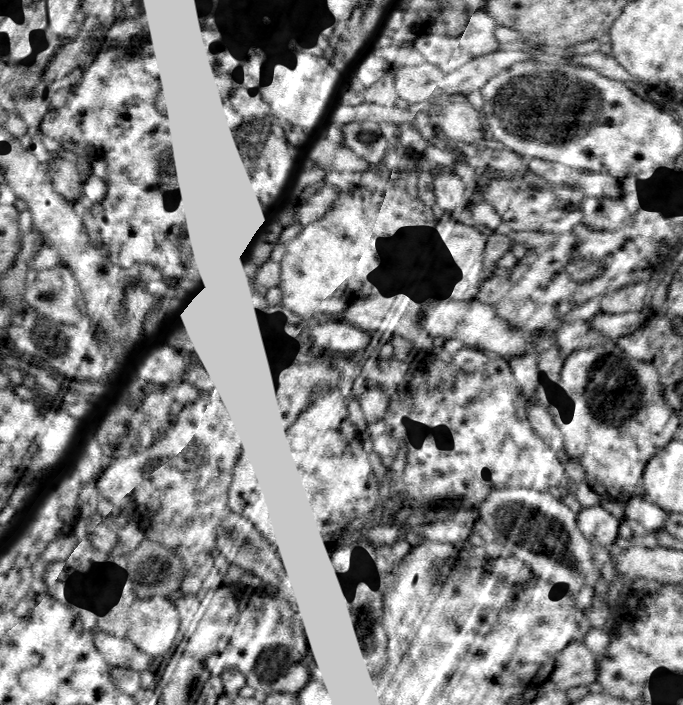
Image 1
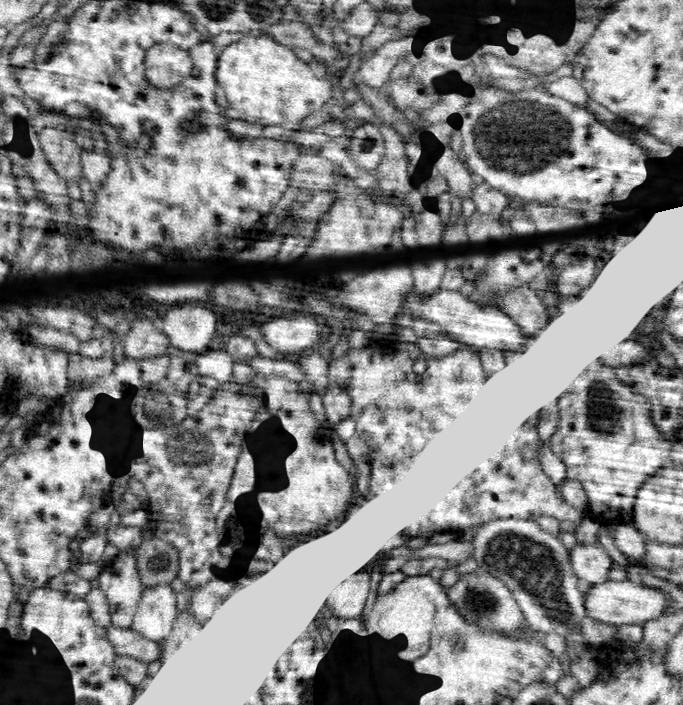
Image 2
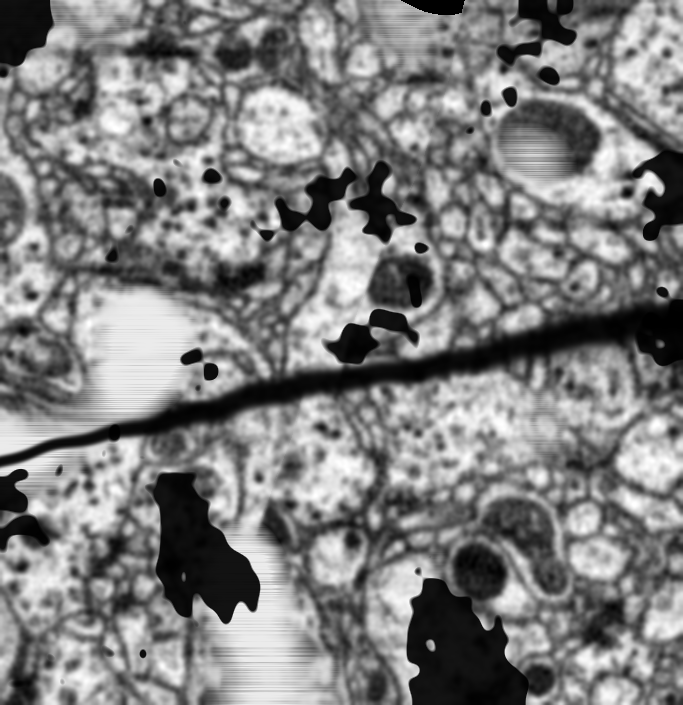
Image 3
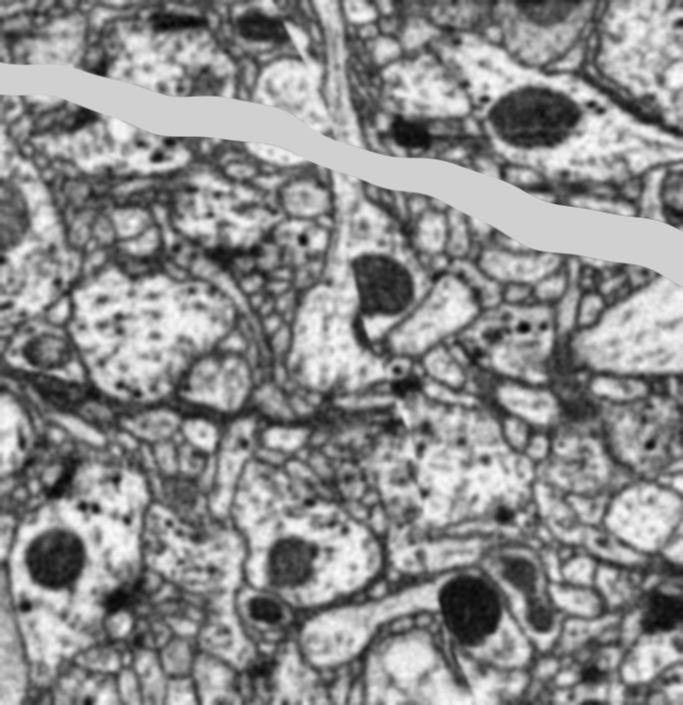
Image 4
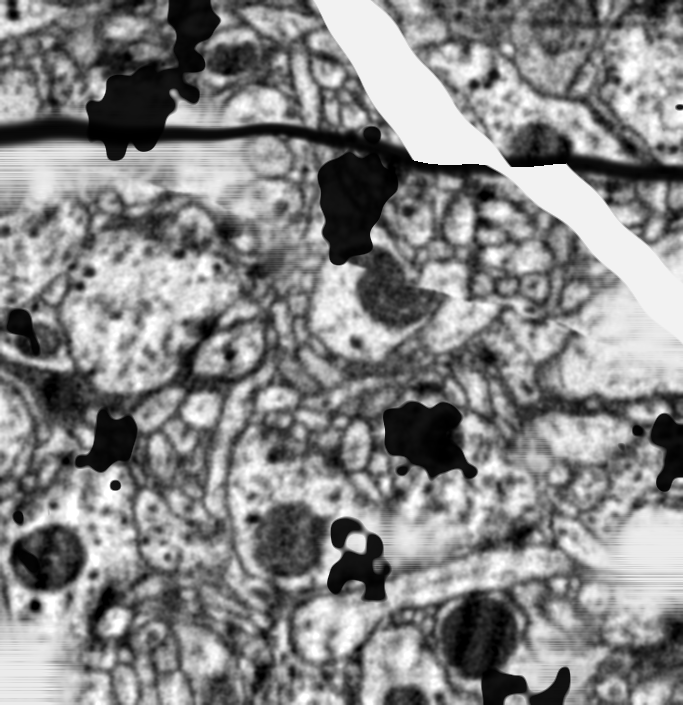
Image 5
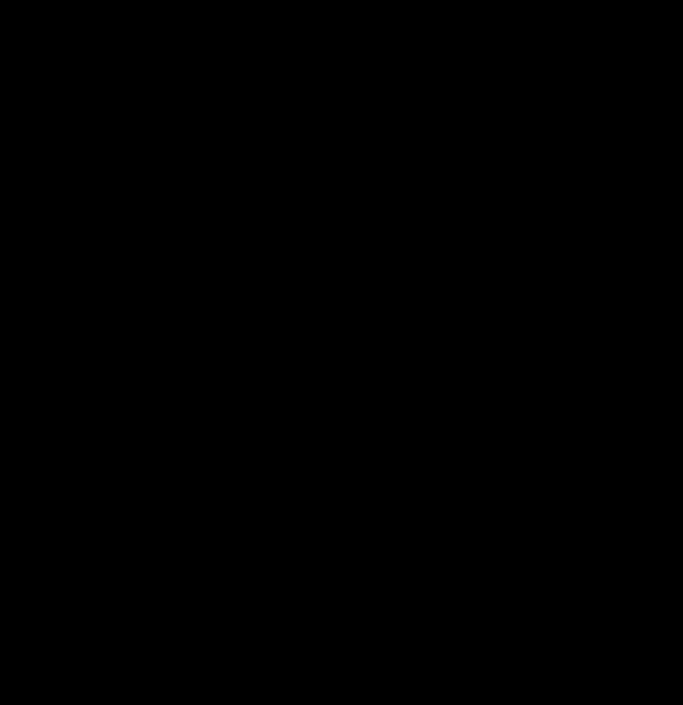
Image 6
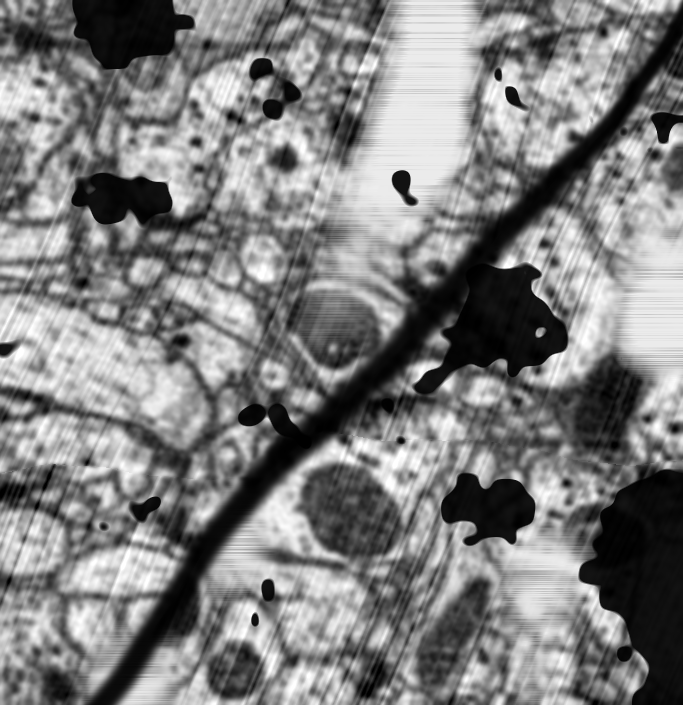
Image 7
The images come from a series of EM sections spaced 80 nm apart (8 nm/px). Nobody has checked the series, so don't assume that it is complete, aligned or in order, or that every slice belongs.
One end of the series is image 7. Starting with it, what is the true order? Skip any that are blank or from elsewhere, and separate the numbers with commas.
7, 5, 4, 3, 2, 1

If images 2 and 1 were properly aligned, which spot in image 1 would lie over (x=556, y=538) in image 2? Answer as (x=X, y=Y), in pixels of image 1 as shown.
(x=568, y=513)

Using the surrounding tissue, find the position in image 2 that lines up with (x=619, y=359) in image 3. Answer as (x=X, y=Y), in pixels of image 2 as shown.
(x=635, y=421)

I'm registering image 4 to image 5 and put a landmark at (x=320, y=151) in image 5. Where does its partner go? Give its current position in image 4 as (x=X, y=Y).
(x=341, y=133)

